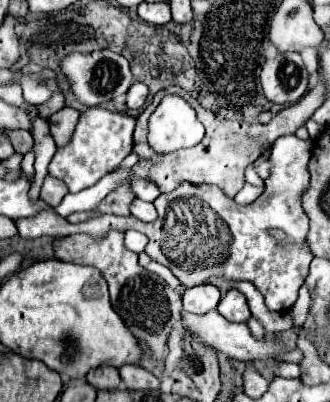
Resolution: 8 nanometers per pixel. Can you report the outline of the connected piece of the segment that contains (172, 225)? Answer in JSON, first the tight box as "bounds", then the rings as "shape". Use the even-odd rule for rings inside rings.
{"bounds":[16,134,314,312],"shape":[[[294,134],[278,138],[270,148],[272,166],[269,177],[264,181],[265,190],[256,202],[248,206],[236,204],[218,186],[182,182],[176,190],[160,194],[154,200],[158,218],[150,224],[138,222],[134,216],[122,218],[112,214],[100,214],[88,222],[70,224],[54,210],[40,210],[36,216],[16,220],[18,236],[32,240],[40,236],[88,234],[96,240],[102,240],[110,230],[138,230],[148,236],[146,254],[152,260],[168,266],[186,288],[206,284],[210,276],[232,282],[248,280],[264,296],[268,310],[286,312],[296,302],[308,264],[314,258],[306,246],[308,216],[300,202],[310,184],[310,158],[312,140],[300,140]],[[270,230],[282,230],[286,234],[286,246],[270,236]]]}

